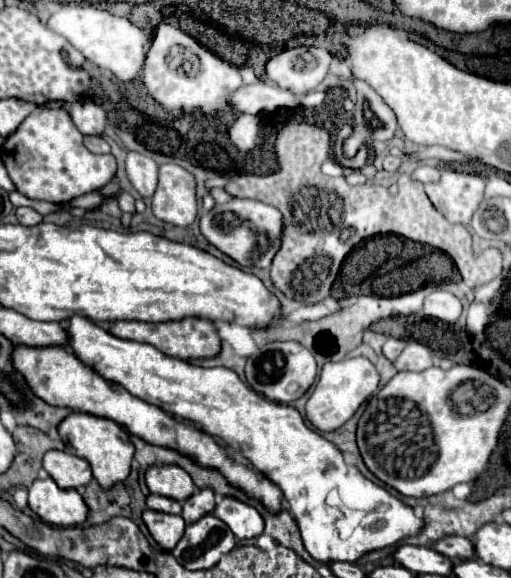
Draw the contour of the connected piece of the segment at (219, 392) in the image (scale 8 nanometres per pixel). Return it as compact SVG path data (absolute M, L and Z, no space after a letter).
M73 316L73 320L65 324L65 330L69 334L69 344L75 350L77 358L85 360L85 364L93 366L101 376L105 376L107 380L117 380L133 396L155 404L177 418L185 418L199 424L199 428L211 434L213 438L243 452L243 456L249 458L259 472L263 472L281 488L289 504L289 512L299 524L303 544L317 562L357 562L369 552L395 546L397 542L411 536L419 536L425 528L425 518L419 518L411 506L389 494L383 486L365 478L355 466L345 464L341 450L337 450L335 444L327 442L311 428L307 428L301 414L293 406L263 398L261 394L253 392L245 382L241 382L233 370L193 366L185 360L165 356L151 344L121 340L111 332L99 328L91 320L81 320L81 316Z

